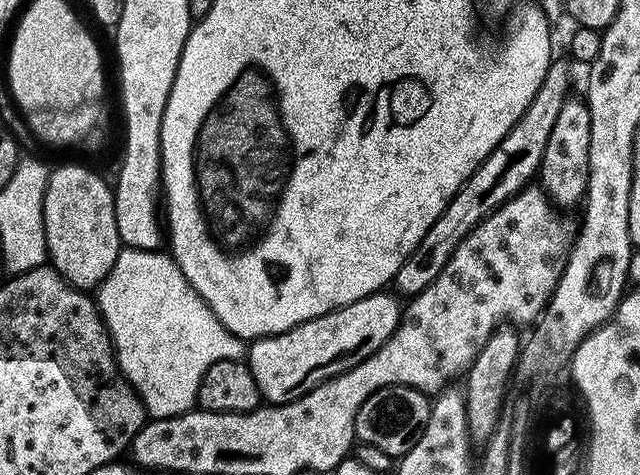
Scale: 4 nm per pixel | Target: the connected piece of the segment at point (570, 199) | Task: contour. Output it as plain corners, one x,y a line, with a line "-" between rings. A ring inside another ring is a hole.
570,96
562,104
562,112
558,112
558,120
554,120
554,132
550,132
550,140
546,140
544,161
538,175
539,185
552,200
553,206
581,205
587,192
588,166
590,159
591,120
588,105
583,97

